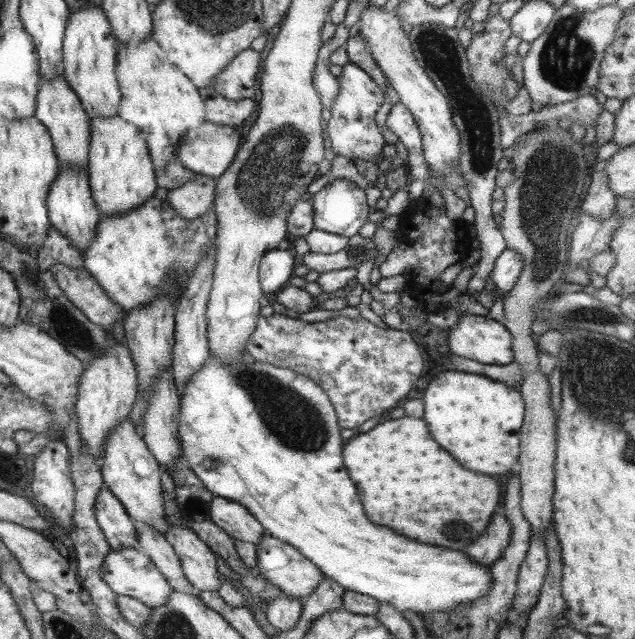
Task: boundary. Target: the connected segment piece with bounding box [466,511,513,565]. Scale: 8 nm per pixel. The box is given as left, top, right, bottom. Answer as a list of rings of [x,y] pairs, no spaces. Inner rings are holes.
[[[500,511],[492,518],[492,522],[488,524],[488,528],[484,530],[484,536],[480,536],[470,548],[468,548],[468,556],[478,562],[478,564],[494,564],[506,550],[509,545],[513,524],[509,518]]]

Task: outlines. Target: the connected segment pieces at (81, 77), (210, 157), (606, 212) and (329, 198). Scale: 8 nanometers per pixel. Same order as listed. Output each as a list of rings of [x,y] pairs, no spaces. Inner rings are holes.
[[[101,6],[72,11],[63,40],[63,77],[80,99],[88,117],[120,115],[121,90],[116,78],[118,42]]]
[[[205,121],[200,127],[188,130],[184,139],[180,139],[180,145],[176,147],[176,160],[197,176],[203,175],[217,180],[226,172],[240,147],[240,134],[234,127]]]
[[[591,171],[592,182],[588,188],[588,194],[584,197],[580,210],[592,215],[599,221],[605,221],[610,214],[616,211],[617,197],[610,186],[608,186],[608,176],[603,171]]]
[[[334,180],[310,200],[316,229],[358,240],[358,230],[370,214],[364,190],[351,181]]]

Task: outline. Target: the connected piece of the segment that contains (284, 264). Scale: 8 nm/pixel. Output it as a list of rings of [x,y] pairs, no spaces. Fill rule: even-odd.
[[[274,249],[264,255],[259,268],[259,281],[265,298],[274,297],[289,284],[297,262],[297,256],[288,250]]]

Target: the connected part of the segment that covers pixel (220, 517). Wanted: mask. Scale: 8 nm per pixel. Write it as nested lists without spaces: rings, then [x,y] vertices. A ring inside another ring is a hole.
[[[214,497],[210,507],[212,520],[233,539],[258,545],[267,534],[253,514],[240,503]]]

